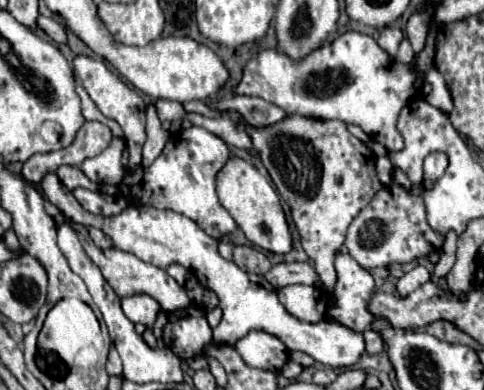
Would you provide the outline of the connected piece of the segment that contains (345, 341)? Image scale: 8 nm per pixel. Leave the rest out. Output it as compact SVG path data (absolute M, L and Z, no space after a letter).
M46 175L42 179L42 191L50 203L54 203L66 217L70 217L74 223L90 225L106 235L112 237L114 245L126 253L134 253L138 259L152 263L160 269L166 269L172 263L180 263L186 269L192 269L194 273L204 273L206 287L214 291L220 299L222 309L222 321L214 329L214 341L216 343L228 343L234 345L238 339L248 335L250 331L266 331L274 337L278 337L290 351L302 351L312 355L318 363L330 365L330 367L352 367L360 355L364 353L364 337L358 331L352 331L340 323L334 321L318 321L318 323L304 323L292 317L284 305L276 299L276 289L268 287L268 281L260 275L246 273L240 267L236 267L232 261L226 261L218 253L218 241L206 235L192 219L174 213L174 211L162 211L154 207L144 205L132 205L126 207L116 217L104 217L104 215L92 215L76 203L74 195L56 179L56 175Z

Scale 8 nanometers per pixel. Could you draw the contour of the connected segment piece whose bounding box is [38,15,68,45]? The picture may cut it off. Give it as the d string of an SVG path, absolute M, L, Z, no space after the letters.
M38 17L38 27L52 39L52 41L56 41L58 45L60 43L68 43L68 35L66 35L66 29L56 21L56 19L52 19L52 17Z

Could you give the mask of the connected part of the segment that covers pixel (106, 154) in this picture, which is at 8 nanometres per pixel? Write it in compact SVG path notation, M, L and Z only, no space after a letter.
M112 137L110 145L98 157L86 159L80 169L94 183L120 185L120 181L124 177L122 153L124 153L124 141L120 137Z

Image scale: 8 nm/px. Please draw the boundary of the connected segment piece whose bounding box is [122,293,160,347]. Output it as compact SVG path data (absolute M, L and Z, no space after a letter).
M140 293L140 295L130 295L130 297L124 297L124 299L122 299L122 311L124 311L124 315L126 315L132 323L142 323L142 325L148 327L146 333L144 333L144 339L146 339L146 343L152 343L152 347L156 347L158 341L156 341L156 337L152 335L150 327L152 327L152 323L156 321L156 317L158 317L158 313L160 313L158 301L152 299L150 295L144 295L144 293Z

